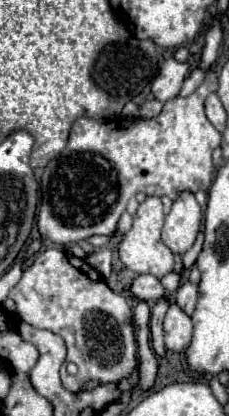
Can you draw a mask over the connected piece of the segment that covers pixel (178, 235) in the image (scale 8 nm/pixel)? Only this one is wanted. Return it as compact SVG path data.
M182 191L178 199L174 199L172 203L172 211L166 215L162 241L174 253L184 255L194 243L200 231L200 223L202 223L202 207L194 199L192 191Z

